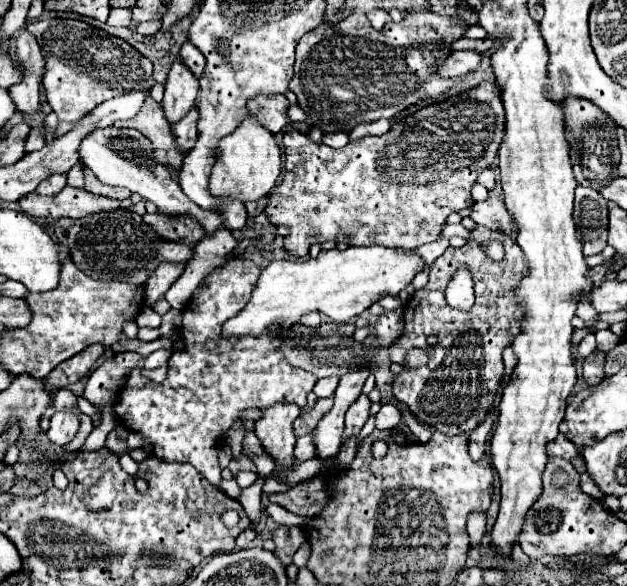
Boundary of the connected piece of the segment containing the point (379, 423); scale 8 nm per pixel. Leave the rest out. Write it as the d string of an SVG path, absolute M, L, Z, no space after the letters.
M382 405L382 409L376 415L376 429L394 429L402 421L400 411L394 405Z

